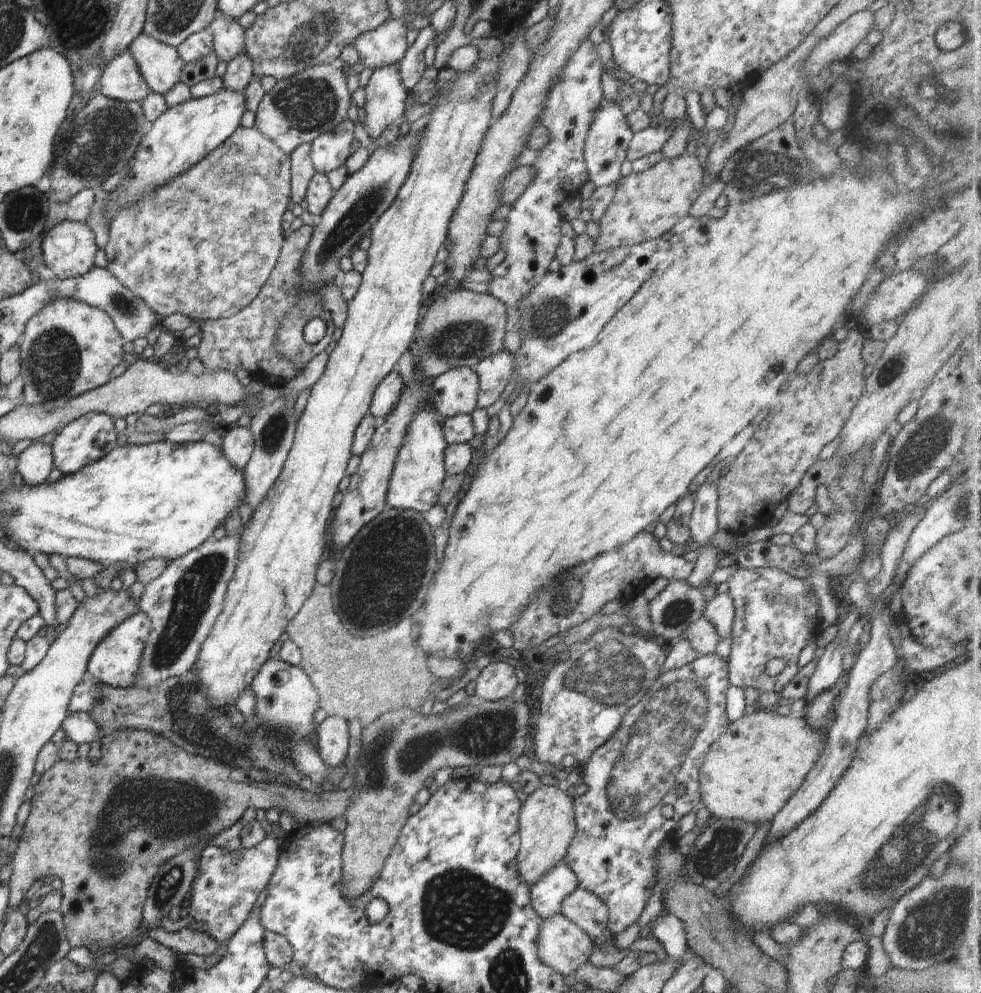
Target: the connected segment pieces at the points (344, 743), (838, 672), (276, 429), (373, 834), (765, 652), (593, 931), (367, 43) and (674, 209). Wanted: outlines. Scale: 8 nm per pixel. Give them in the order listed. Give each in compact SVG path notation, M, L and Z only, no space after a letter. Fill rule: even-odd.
M339 717L326 718L318 726L317 748L323 763L332 768L345 762L348 750L348 723Z
M833 642L828 643L824 648L825 651L819 658L803 697L806 704L811 703L819 694L834 690L834 684L845 673L842 668L842 658L845 650L841 647L836 648Z
M325 350L312 356L306 362L307 365L303 368L303 371L283 386L283 391L280 393L280 396L276 397L276 400L273 400L265 407L261 407L252 416L251 424L248 427L255 441L250 460L243 470L243 475L245 485L247 486L245 502L247 505L250 504L253 510L260 504L261 500L264 500L268 489L276 480L276 477L280 476L284 463L289 455L297 425L294 405L296 404L298 394L304 388L312 386L320 378L328 359L329 354Z
M512 697L497 701L472 700L466 708L452 711L442 707L432 712L430 716L423 716L416 709L398 709L381 714L372 724L362 731L360 742L361 755L358 758L357 772L354 780L355 790L351 805L343 814L346 816L347 826L343 830L343 867L341 872L341 891L348 903L357 901L367 890L370 890L386 859L396 846L399 834L406 824L407 818L415 808L414 796L424 788L424 782L433 772L436 774L446 766L480 766L505 764L515 762L526 750L526 734L530 728L530 711L528 705L515 703Z
M740 567L726 583L735 603L731 653L727 660L729 684L742 690L753 688L780 694L799 671L800 652L822 633L820 605L813 586L808 579L796 578L778 567ZM772 658L783 658L786 662L785 669L776 676L766 674L766 664Z
M579 886L562 901L561 913L593 939L608 935L608 907L596 893Z
M390 18L382 26L360 35L353 46L363 66L375 71L399 63L408 48L407 30L403 20Z
M693 149L671 159L662 159L641 173L617 180L614 198L598 221L600 232L594 240L596 253L659 239L688 215L702 191L703 171Z

